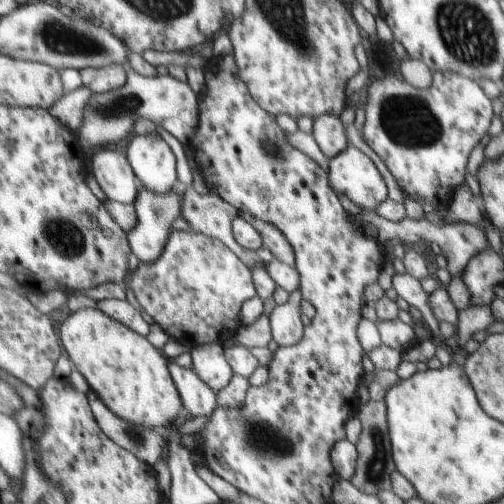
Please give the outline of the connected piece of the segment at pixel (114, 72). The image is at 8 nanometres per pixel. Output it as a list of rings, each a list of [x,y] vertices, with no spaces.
[[[120,65],[81,68],[79,73],[83,85],[88,85],[94,93],[110,93],[124,88],[128,82],[126,67]]]

